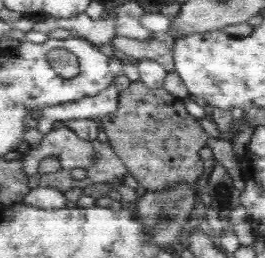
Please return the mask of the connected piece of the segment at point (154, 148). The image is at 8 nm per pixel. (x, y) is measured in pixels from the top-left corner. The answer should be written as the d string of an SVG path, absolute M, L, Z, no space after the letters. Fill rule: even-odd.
M140 79L131 82L127 89L120 92L117 110L100 117L99 121L101 130L107 134L107 142L137 180L138 186L155 192L169 186L173 188L173 184L179 182L193 183L201 176L203 161L199 151L207 146L209 134L195 117L187 113L182 101L172 100L164 89L147 88Z

